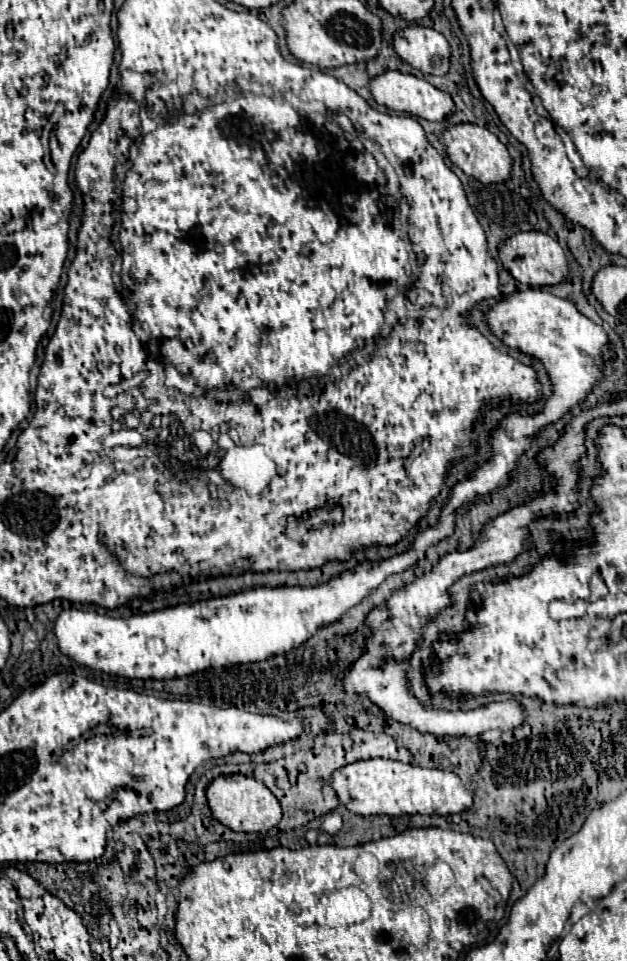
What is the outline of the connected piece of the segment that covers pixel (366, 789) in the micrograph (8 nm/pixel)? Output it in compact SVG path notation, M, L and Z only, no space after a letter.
M358 760L338 768L332 774L332 788L338 794L340 804L362 816L370 814L458 814L470 808L472 796L464 782L452 774L434 768L420 768L412 764L402 764L396 760Z

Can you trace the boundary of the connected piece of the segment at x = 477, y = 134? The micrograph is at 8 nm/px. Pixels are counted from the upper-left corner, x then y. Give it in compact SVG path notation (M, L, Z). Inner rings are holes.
M462 122L462 124L454 124L454 126L446 128L442 132L440 140L444 142L448 158L452 160L452 164L456 164L466 176L472 176L472 178L480 180L482 184L504 182L504 180L510 178L512 160L508 156L508 150L488 128L480 128L476 124Z

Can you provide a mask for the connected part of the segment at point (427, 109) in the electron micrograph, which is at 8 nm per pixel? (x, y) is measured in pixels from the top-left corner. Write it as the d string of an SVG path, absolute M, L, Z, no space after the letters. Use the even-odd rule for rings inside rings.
M386 70L378 76L374 76L370 82L368 82L368 90L372 94L372 98L380 104L380 106L386 106L394 112L408 112L412 116L420 116L420 118L426 118L426 120L444 120L446 114L452 112L454 108L454 102L448 94L440 92L438 88L434 88L432 84L428 84L426 80L420 80L412 74L402 74L398 70Z

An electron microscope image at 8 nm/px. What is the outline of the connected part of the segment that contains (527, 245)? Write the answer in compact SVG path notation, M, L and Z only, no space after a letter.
M516 232L504 242L504 248L500 250L500 262L502 266L522 284L528 286L550 286L558 284L568 274L566 256L556 240L552 240L544 232Z

